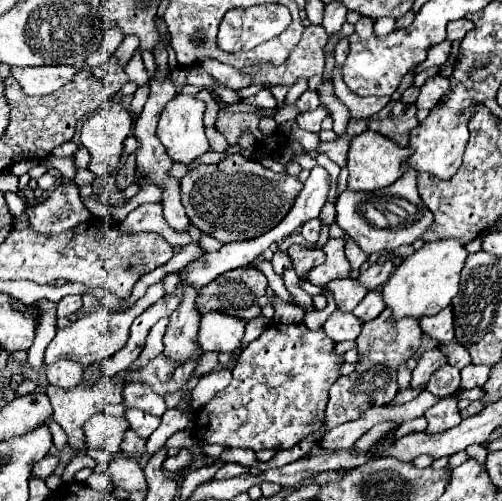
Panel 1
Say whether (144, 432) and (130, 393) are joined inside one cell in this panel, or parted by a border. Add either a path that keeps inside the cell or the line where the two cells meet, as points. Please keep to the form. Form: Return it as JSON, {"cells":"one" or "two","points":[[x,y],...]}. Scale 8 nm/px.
{"cells":"two","points":[[127,409],[139,409],[140,411],[155,415],[156,417],[161,417]]}

